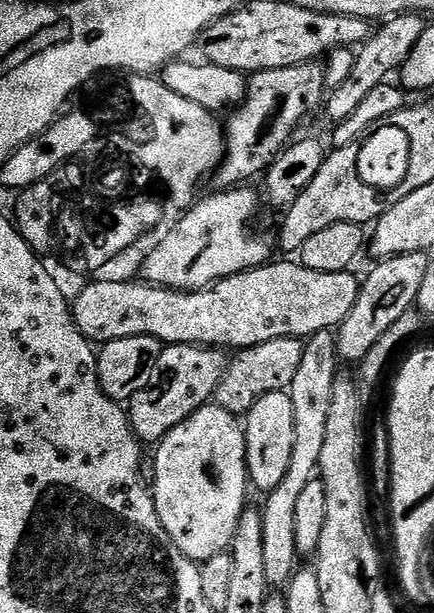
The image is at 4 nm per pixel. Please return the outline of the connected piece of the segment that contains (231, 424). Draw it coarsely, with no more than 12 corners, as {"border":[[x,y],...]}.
{"border":[[217,404],[167,432],[152,493],[172,544],[227,553],[246,432]]}

